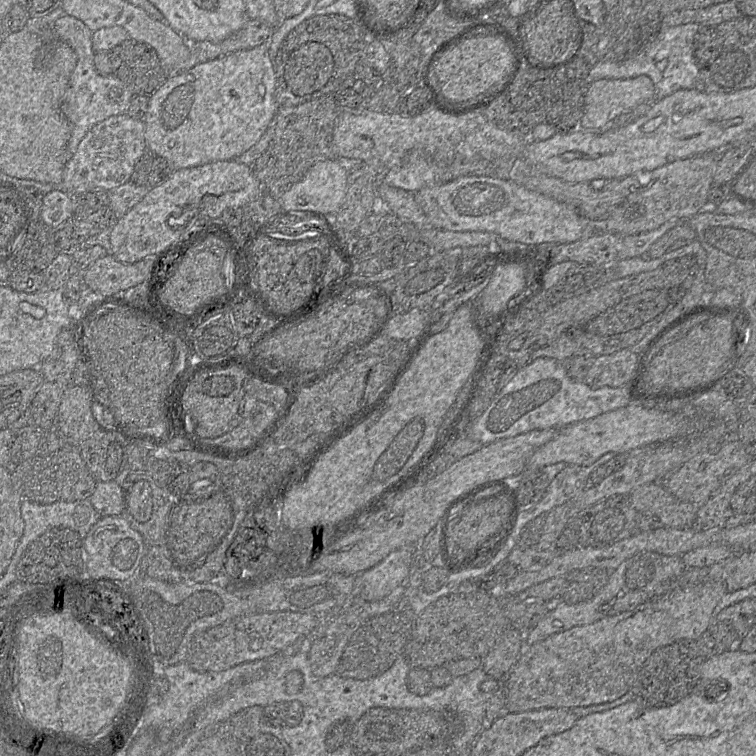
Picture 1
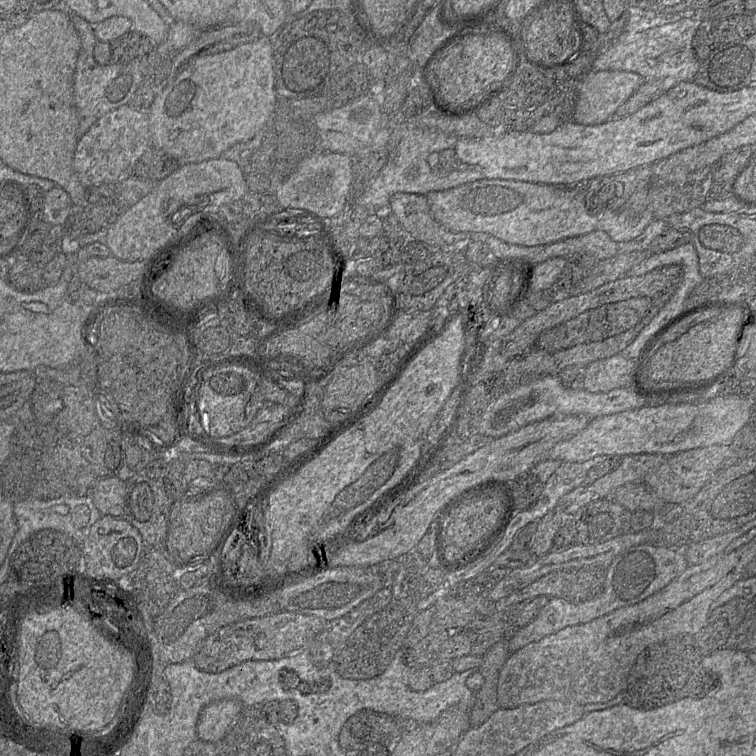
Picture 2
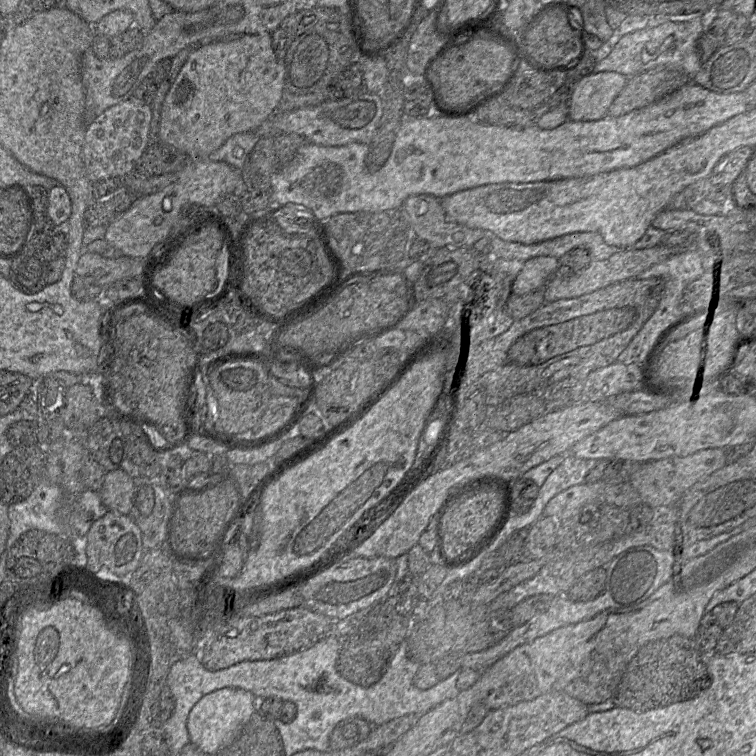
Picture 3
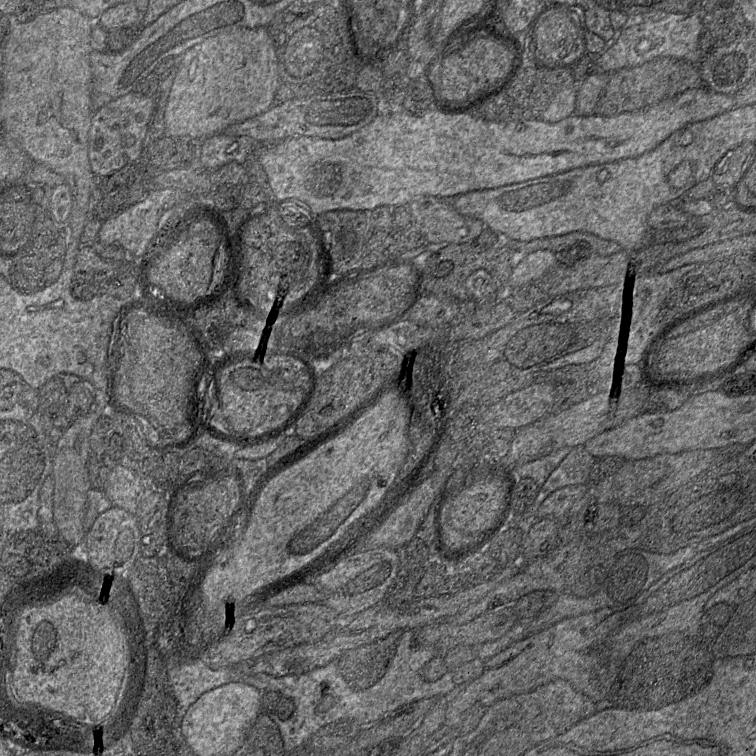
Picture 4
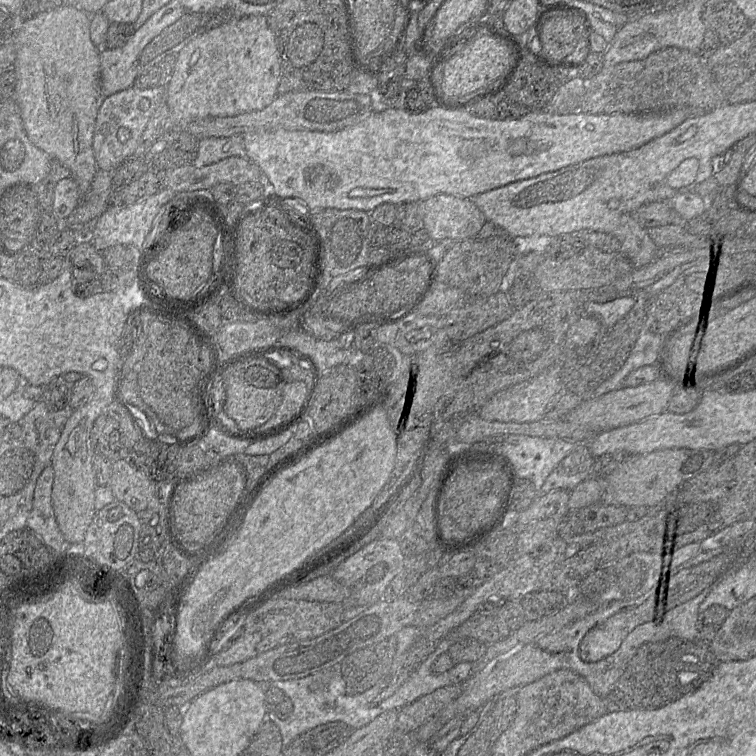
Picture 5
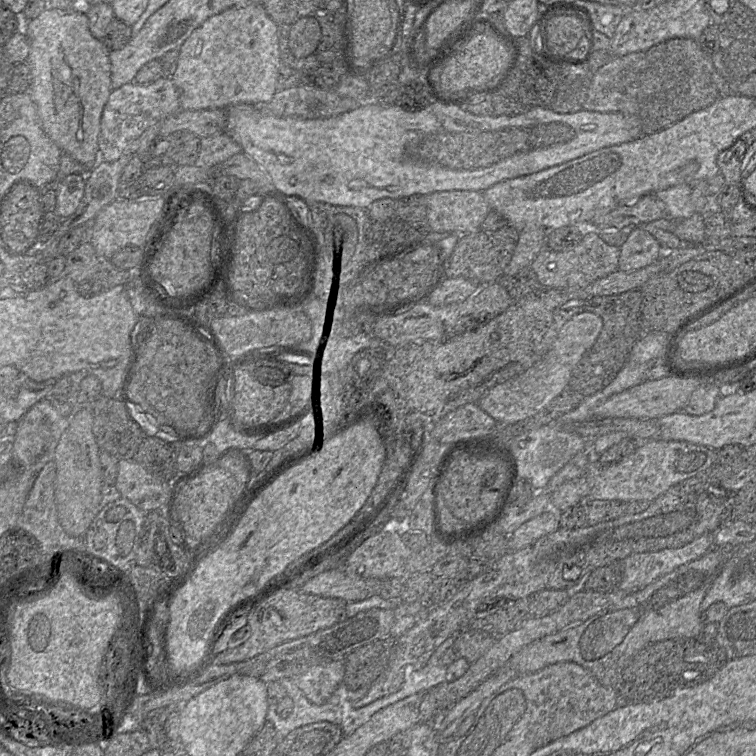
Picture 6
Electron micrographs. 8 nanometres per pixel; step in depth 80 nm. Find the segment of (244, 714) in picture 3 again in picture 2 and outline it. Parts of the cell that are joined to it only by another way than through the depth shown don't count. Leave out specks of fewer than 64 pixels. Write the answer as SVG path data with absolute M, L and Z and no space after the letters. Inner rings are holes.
M223 699L208 704L198 718L198 739L207 742L221 740L243 709L241 702L235 699Z

